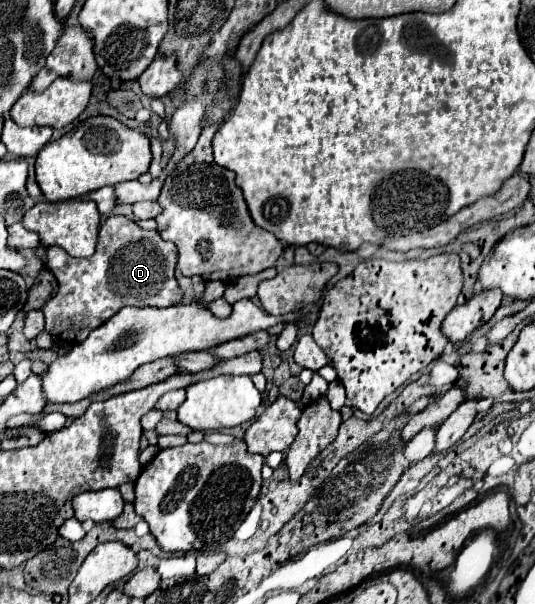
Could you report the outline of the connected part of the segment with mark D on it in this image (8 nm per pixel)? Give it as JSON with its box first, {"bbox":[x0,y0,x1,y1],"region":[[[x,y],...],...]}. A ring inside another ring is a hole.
{"bbox":[42,216,182,344],"region":[[[110,216],[100,232],[98,232],[98,244],[96,252],[90,258],[74,258],[66,254],[60,246],[52,246],[46,250],[46,266],[54,272],[58,280],[58,292],[56,296],[42,308],[46,316],[46,330],[52,332],[54,340],[66,340],[70,344],[82,342],[92,330],[102,326],[116,310],[124,306],[172,306],[178,304],[182,298],[182,290],[174,278],[178,252],[172,242],[166,242],[160,238],[158,232],[150,232],[140,228],[136,222],[128,220],[126,216]]]}

